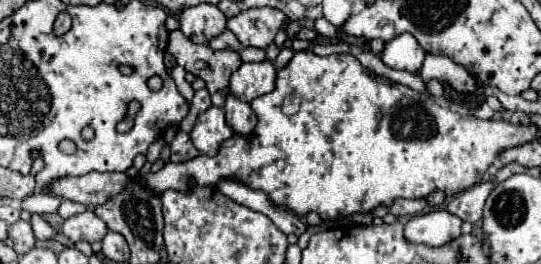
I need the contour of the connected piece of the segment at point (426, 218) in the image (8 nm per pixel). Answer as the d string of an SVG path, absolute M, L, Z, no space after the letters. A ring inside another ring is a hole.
M438 208L426 214L412 216L406 222L404 236L410 242L416 244L428 244L428 246L444 246L446 242L460 236L462 220L454 214L450 214L446 208Z

